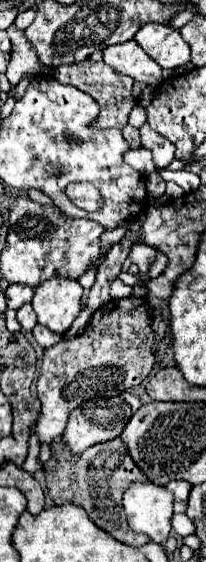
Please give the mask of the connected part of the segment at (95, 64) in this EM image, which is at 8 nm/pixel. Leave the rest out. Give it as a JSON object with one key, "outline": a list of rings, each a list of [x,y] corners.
{"outline":[[[85,59],[81,63],[73,63],[73,65],[61,65],[61,67],[53,69],[53,73],[55,73],[53,77],[59,83],[73,85],[73,87],[89,93],[99,103],[101,113],[99,113],[99,119],[95,121],[97,127],[117,127],[117,129],[123,129],[127,125],[129,113],[131,113],[131,109],[135,105],[135,99],[131,95],[131,87],[133,87],[133,79],[131,77],[117,73],[105,61],[91,61],[91,59]]]}

